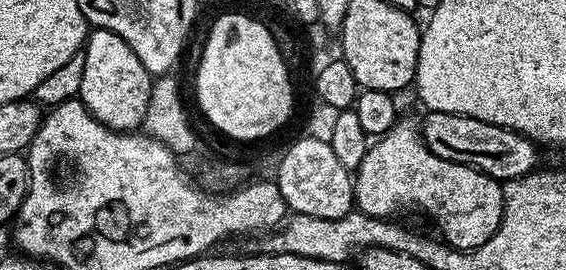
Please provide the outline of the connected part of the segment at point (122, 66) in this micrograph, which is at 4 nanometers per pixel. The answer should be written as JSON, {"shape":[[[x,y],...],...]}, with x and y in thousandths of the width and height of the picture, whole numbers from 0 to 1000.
{"shape":[[[187,104],[159,115],[148,167],[150,241],[140,359],[150,404],[182,467],[205,489],[235,489],[256,456],[260,378],[267,363],[267,270],[239,215],[239,185]]]}

